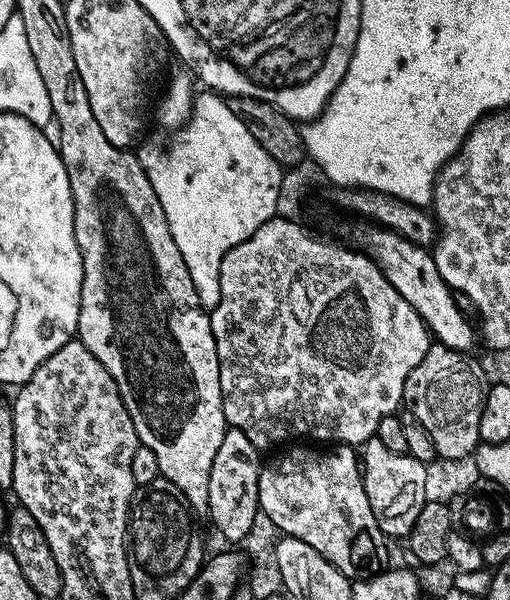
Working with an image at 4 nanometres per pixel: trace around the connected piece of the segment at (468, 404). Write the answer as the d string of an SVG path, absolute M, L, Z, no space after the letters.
M429 345L426 356L422 356L422 364L418 364L414 372L410 372L404 385L406 410L413 413L418 424L426 430L433 442L435 453L440 458L448 458L447 460L475 455L477 446L481 445L480 421L490 383L485 374L485 367L480 362L476 363L472 356L471 353L462 350L451 350L448 346Z

